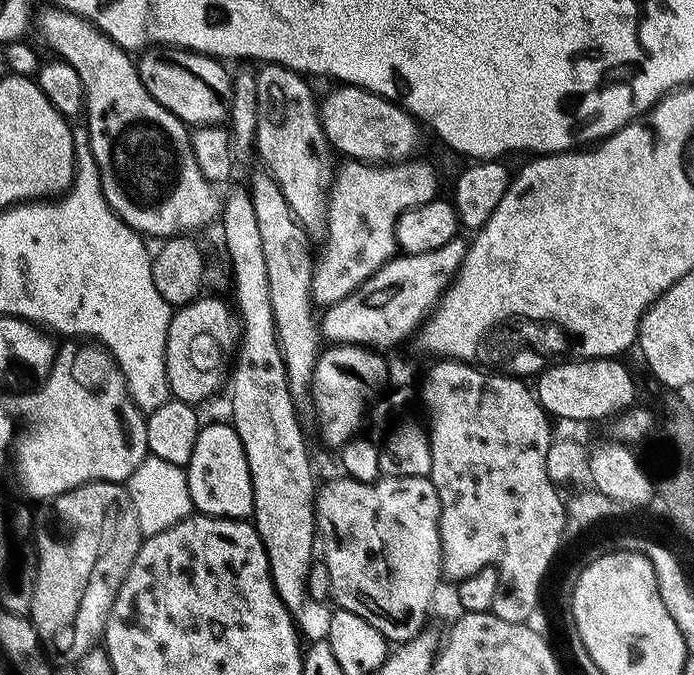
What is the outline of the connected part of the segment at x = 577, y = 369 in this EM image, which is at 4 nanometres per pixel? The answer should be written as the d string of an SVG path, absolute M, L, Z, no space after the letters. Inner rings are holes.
M572 358L569 364L556 362L545 367L534 380L540 405L552 418L572 418L587 422L604 420L633 407L636 384L628 368L616 358Z

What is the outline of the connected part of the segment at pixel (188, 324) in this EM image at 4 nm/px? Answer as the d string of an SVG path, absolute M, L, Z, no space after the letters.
M200 296L173 313L164 357L169 393L175 399L196 406L221 391L240 335L239 317L229 308L218 298Z

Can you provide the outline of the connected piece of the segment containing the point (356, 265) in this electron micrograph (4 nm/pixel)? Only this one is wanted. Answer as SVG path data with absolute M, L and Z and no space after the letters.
M409 158L403 162L389 162L379 166L366 164L359 160L348 160L339 165L338 171L330 181L326 193L326 229L328 241L319 245L314 256L312 274L312 298L317 305L327 306L346 298L362 282L369 280L386 261L397 255L396 223L406 210L422 206L426 202L437 199L436 172L420 158Z

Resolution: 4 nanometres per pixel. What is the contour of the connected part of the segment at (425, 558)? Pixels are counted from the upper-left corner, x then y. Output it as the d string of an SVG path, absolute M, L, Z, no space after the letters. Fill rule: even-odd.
M343 474L337 475L337 480L332 480L329 484L321 483L315 494L315 518L316 518L316 535L318 537L318 548L324 555L322 561L326 569L330 572L330 582L332 586L331 599L336 600L337 609L345 608L358 618L366 618L374 630L378 630L389 642L408 641L414 638L426 628L424 619L428 616L428 607L432 604L432 599L436 596L436 587L442 581L444 563L442 562L442 542L440 541L440 503L438 502L438 490L434 482L426 476L390 476L381 475L380 479L373 484L358 482L350 476Z

